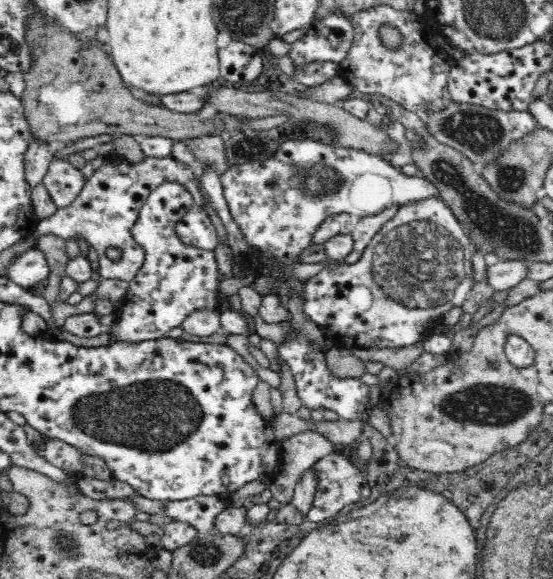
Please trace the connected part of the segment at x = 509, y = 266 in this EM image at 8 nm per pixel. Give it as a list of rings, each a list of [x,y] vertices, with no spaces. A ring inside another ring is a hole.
[[[503,260],[486,269],[486,280],[494,291],[507,291],[528,277],[528,261]]]

